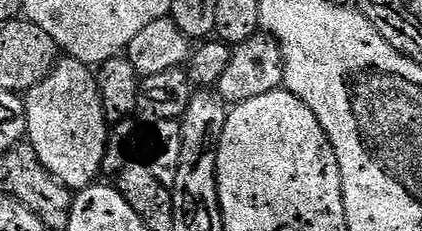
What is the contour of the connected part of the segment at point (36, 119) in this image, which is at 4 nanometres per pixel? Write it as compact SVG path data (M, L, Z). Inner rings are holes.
M57 59L48 75L28 89L23 102L26 140L42 167L65 188L91 188L102 172L98 144L96 148L96 119L101 119L102 105L93 69L81 60Z

